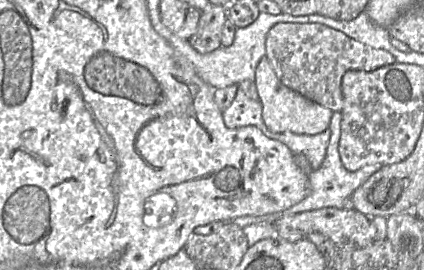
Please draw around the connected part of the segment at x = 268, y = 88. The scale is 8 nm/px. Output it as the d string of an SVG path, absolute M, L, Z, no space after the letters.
M266 56L257 65L254 82L262 104L262 118L270 131L315 135L329 128L333 111L284 85Z

